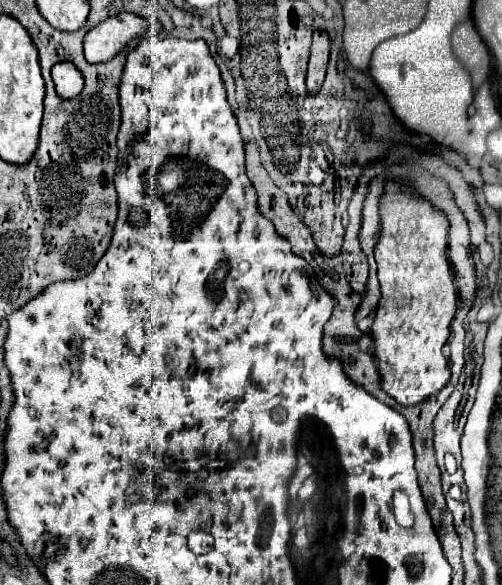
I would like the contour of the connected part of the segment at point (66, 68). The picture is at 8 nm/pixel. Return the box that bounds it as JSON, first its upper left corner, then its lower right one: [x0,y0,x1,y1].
[52,62,84,98]

